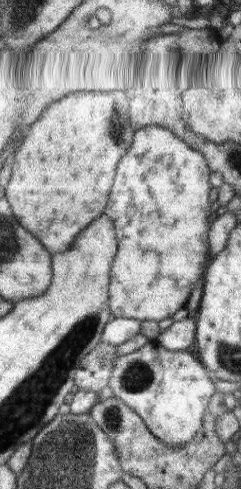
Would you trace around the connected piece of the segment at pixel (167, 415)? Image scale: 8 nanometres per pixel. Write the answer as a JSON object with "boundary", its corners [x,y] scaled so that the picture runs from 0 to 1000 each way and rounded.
{"boundary":[[[656,695],[506,726],[490,744],[456,789],[477,810],[564,836],[668,900],[726,912],[797,906],[846,873],[880,812],[909,802],[846,738],[788,718],[714,718]]]}

